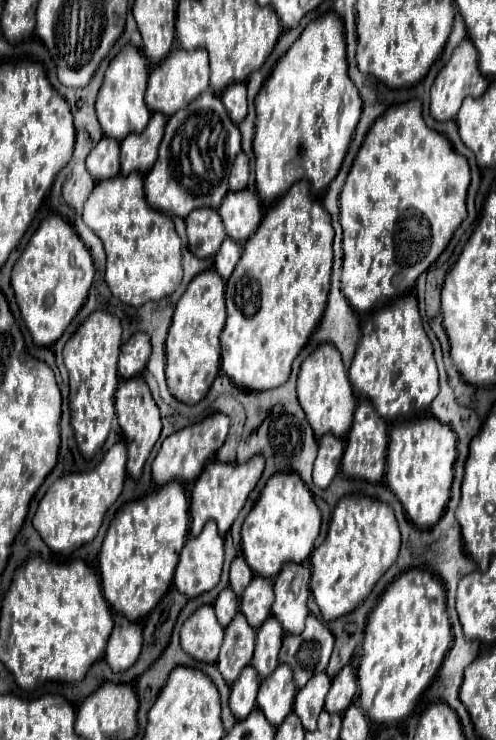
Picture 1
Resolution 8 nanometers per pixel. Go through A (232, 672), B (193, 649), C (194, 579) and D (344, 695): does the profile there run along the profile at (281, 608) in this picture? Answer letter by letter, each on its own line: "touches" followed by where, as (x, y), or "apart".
A: apart
B: apart
C: apart
D: apart

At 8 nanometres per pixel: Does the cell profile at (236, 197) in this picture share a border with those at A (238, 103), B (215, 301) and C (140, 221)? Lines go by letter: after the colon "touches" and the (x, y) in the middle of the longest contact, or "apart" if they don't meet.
A: apart
B: apart
C: apart

